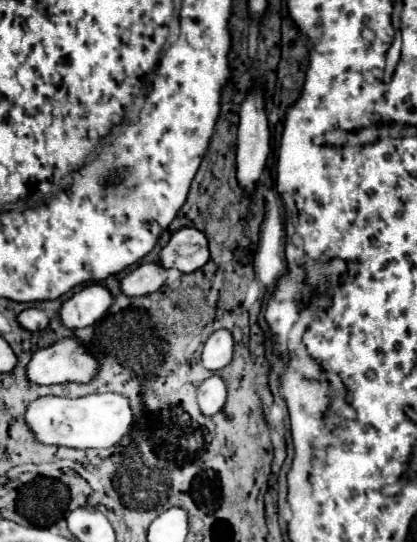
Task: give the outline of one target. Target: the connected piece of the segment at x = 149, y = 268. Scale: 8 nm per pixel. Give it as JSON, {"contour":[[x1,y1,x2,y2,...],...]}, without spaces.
{"contour":[[144,263,122,279,120,291,128,297,150,295,164,285,166,277,168,277,168,271,160,269,158,263]]}

